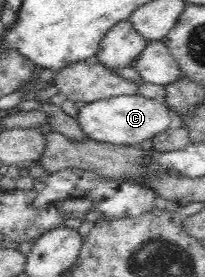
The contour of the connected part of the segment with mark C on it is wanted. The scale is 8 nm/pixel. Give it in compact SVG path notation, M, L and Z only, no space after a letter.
M139 94L113 96L78 105L76 120L90 139L115 145L139 146L143 140L159 135L175 125L172 110L164 99L150 99Z

